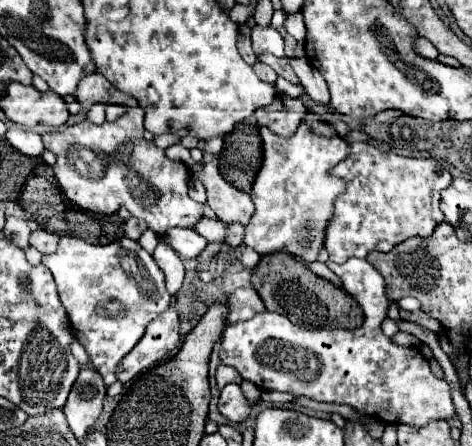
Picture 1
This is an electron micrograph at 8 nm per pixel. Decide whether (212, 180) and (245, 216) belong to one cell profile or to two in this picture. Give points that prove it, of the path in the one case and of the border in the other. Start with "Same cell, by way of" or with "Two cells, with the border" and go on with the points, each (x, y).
Same cell, by way of (244, 216)

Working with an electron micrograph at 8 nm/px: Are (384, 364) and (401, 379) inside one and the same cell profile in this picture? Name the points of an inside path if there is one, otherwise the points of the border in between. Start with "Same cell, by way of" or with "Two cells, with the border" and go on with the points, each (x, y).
Same cell, by way of (390, 373)

